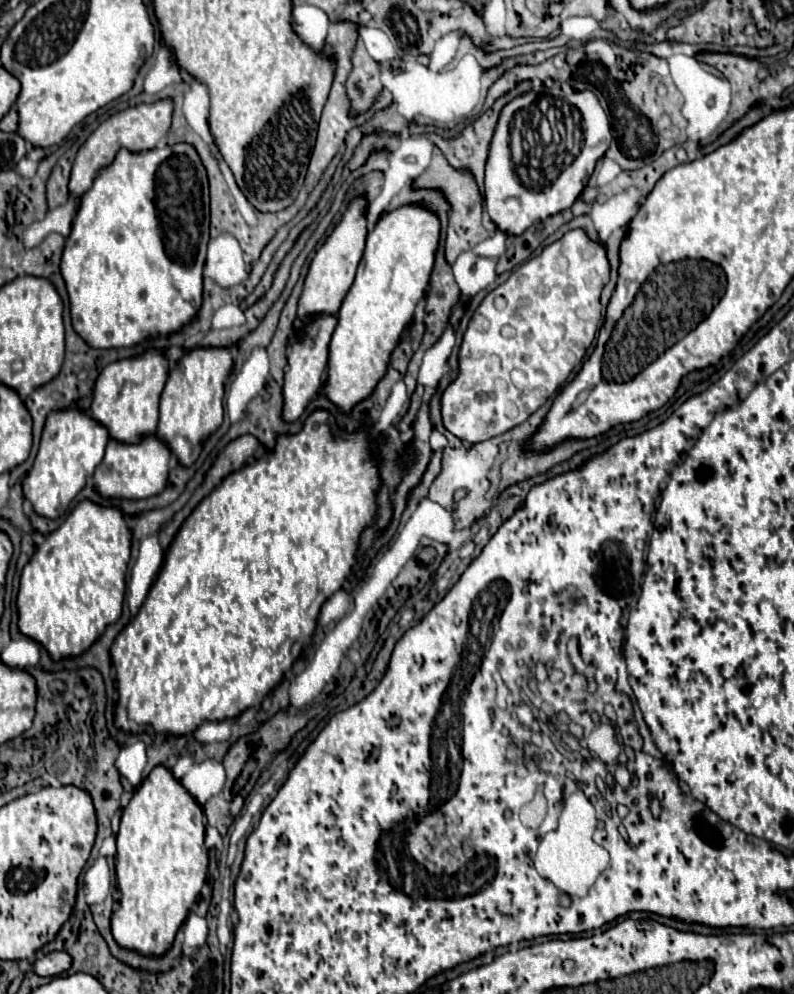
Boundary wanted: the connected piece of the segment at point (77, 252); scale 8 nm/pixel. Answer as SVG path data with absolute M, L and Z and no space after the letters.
M175 144L175 146L163 146L159 150L141 152L141 154L131 154L125 148L119 150L115 162L99 172L91 190L81 198L81 206L75 214L75 224L65 242L65 250L61 258L61 274L69 292L71 322L75 332L87 342L87 346L99 348L99 350L131 348L155 336L169 336L169 334L181 332L185 324L195 320L195 314L199 312L199 306L203 302L203 266L205 266L207 242L209 242L209 186L207 186L205 168L195 148L191 144Z

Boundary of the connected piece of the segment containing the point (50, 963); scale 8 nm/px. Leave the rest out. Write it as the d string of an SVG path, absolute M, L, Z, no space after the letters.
M49 952L33 962L33 972L37 976L59 976L69 970L71 956L67 952Z

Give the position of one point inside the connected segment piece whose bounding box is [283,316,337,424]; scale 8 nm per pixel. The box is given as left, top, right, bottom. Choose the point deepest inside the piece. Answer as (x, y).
(307, 359)

